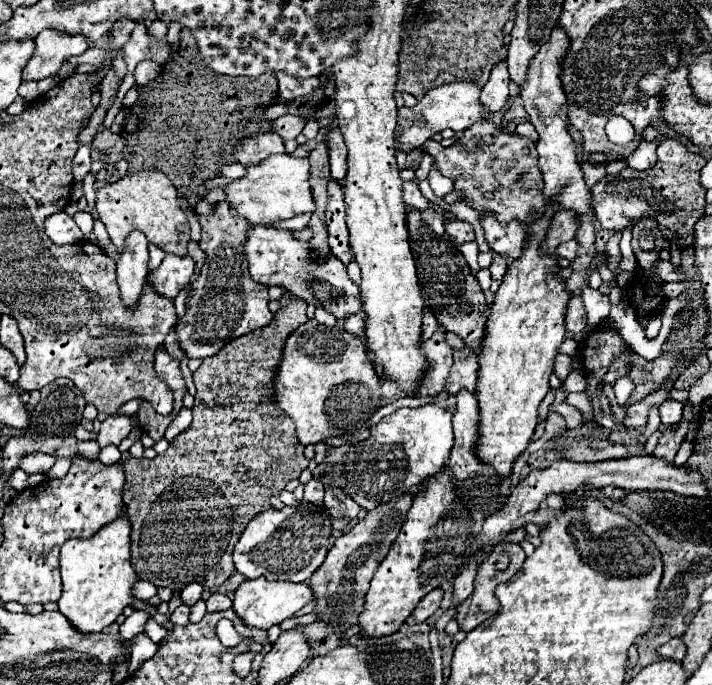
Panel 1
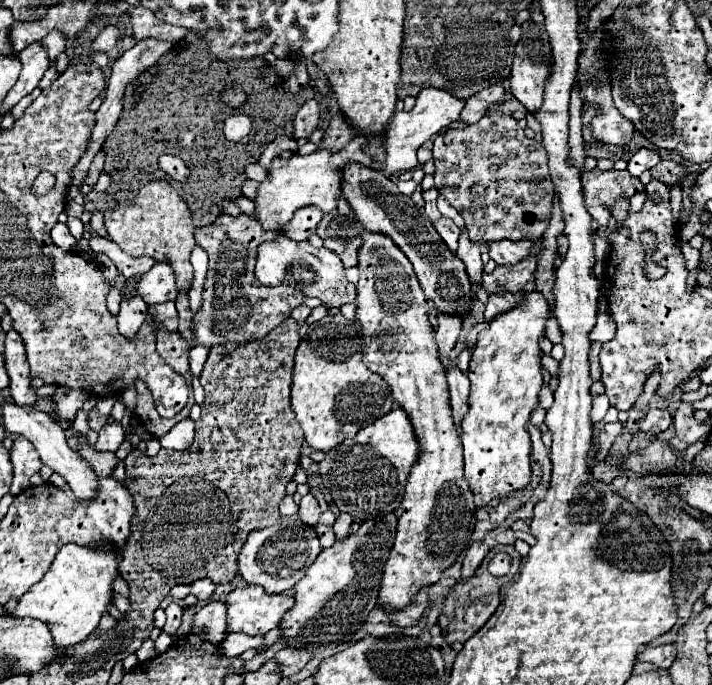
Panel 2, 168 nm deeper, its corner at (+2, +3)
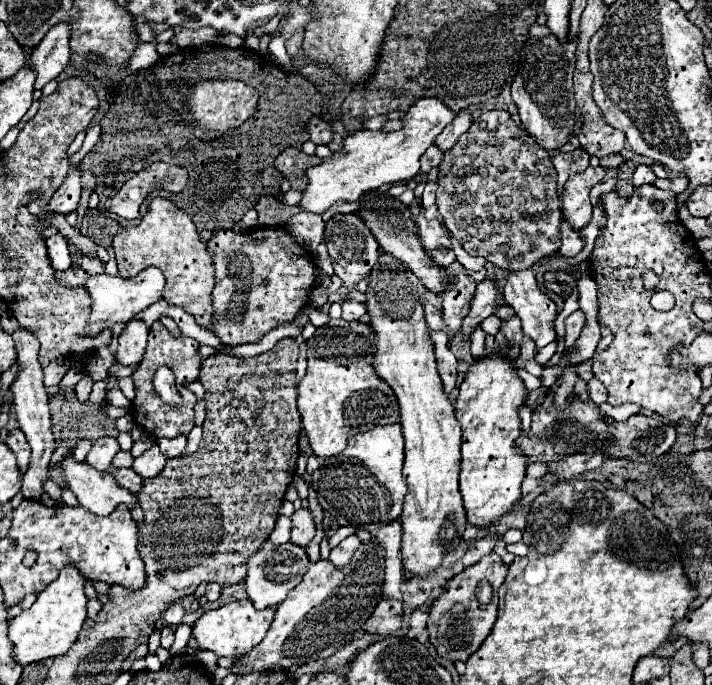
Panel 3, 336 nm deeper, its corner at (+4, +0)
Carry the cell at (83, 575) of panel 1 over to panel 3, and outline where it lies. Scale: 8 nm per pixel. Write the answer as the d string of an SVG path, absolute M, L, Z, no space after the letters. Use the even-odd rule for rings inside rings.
M65 566L59 578L39 592L35 604L11 620L9 640L13 642L13 658L17 664L27 666L31 662L61 656L71 648L83 622L87 620L87 596L83 592L83 584L85 578L73 566Z

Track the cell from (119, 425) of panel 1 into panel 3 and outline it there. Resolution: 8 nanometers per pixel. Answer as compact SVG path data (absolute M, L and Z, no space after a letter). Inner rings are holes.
M99 438L93 442L93 448L87 454L87 464L95 470L107 470L111 466L113 456L119 452L119 444L115 438Z

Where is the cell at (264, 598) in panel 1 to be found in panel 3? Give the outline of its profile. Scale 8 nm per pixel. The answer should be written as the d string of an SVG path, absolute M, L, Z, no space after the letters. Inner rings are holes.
M235 600L235 602L229 602L221 608L217 608L217 610L205 612L193 624L193 636L201 650L211 650L217 656L233 658L233 656L241 656L241 654L249 652L251 648L255 648L265 638L271 622L273 622L271 608L255 610L249 600Z

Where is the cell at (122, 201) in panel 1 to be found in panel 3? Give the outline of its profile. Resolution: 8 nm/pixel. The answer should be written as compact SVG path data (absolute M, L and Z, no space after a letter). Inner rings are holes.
M153 198L147 216L141 220L139 226L135 228L123 228L115 240L113 240L113 250L115 250L115 260L119 266L119 276L121 278L135 278L143 268L149 266L157 266L163 274L165 274L165 288L163 288L163 300L167 304L179 306L185 312L189 312L195 322L199 326L203 326L205 330L213 330L215 322L213 322L213 304L211 304L211 292L215 286L215 268L213 268L213 260L211 254L207 252L207 244L199 240L197 228L193 224L193 220L189 216L185 216L185 212L181 212L173 202L163 200L163 198Z

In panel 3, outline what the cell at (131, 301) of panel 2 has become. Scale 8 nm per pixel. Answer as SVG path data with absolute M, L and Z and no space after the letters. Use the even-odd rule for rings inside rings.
M129 320L125 324L123 334L119 336L117 348L117 362L125 366L137 366L143 360L145 346L147 346L147 326L141 320Z

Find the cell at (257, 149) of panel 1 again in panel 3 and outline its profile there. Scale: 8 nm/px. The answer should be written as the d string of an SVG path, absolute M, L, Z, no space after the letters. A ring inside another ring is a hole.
M287 148L287 150L283 150L277 156L275 168L291 182L291 188L293 190L299 190L301 192L307 186L307 178L303 176L305 170L309 166L319 164L319 162L321 162L321 158L317 158L317 156L307 156L301 150L297 150L297 148Z

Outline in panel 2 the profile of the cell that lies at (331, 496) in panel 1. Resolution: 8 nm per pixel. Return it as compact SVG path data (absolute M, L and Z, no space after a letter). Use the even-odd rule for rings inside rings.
M339 513L335 525L333 525L333 531L335 531L335 537L337 539L343 539L349 535L349 527L353 523L353 517L349 513Z

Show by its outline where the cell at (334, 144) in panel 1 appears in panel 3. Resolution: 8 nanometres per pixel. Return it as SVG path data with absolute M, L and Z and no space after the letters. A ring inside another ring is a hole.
M367 192L361 200L361 212L359 216L365 220L365 224L369 226L369 230L373 232L373 236L377 236L377 242L381 244L381 248L389 254L393 254L395 258L399 258L403 264L407 264L413 274L423 282L425 288L433 290L435 294L441 294L443 290L443 282L449 282L451 278L443 272L443 268L435 266L433 260L429 260L429 256L425 256L425 250L421 248L421 240L417 240L417 228L413 224L411 212L405 204L401 204L397 198L391 198L387 192Z

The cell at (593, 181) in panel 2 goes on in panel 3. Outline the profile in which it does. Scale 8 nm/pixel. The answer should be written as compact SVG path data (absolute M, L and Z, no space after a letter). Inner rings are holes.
M587 166L587 170L569 176L569 180L563 186L563 194L561 194L561 212L563 218L575 228L581 230L589 220L591 220L591 212L593 206L589 202L589 190L601 182L605 176L605 168L603 166Z

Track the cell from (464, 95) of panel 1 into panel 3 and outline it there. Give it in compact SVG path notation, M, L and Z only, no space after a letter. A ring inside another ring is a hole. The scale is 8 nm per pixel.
M417 100L413 108L405 114L403 122L405 126L397 132L371 132L371 130L359 130L345 138L345 146L341 152L335 152L331 158L325 158L323 164L313 166L307 170L309 184L303 190L301 208L309 210L313 214L323 214L329 210L335 202L347 200L355 202L359 196L363 196L369 190L375 190L383 184L397 184L407 182L415 178L421 164L421 154L433 144L433 140L439 136L439 132L453 122L457 114L445 108L441 100Z

